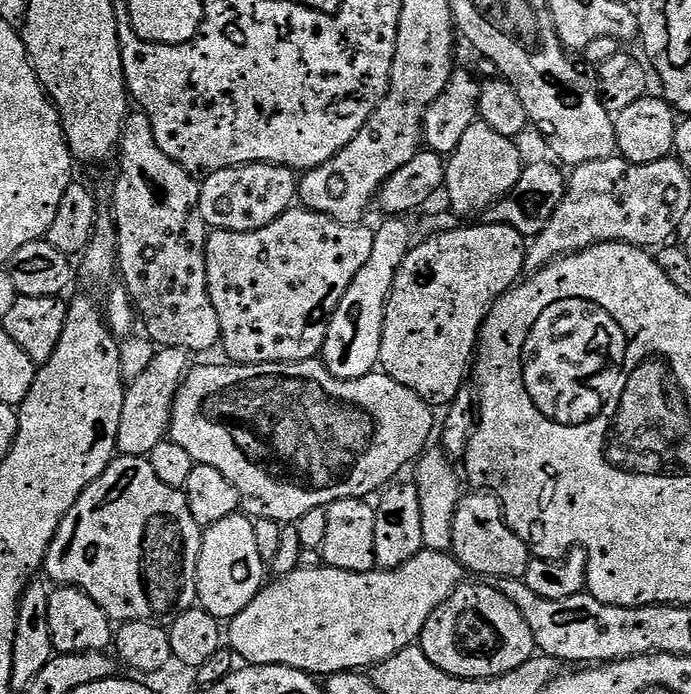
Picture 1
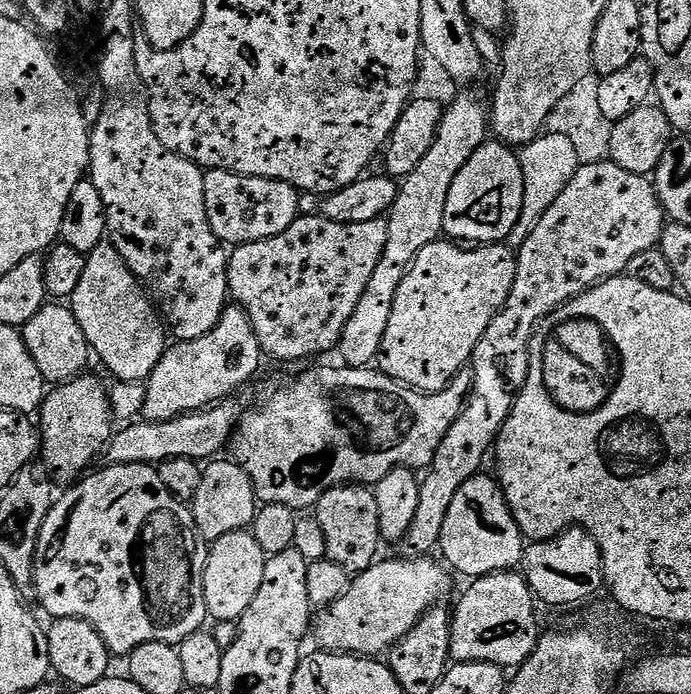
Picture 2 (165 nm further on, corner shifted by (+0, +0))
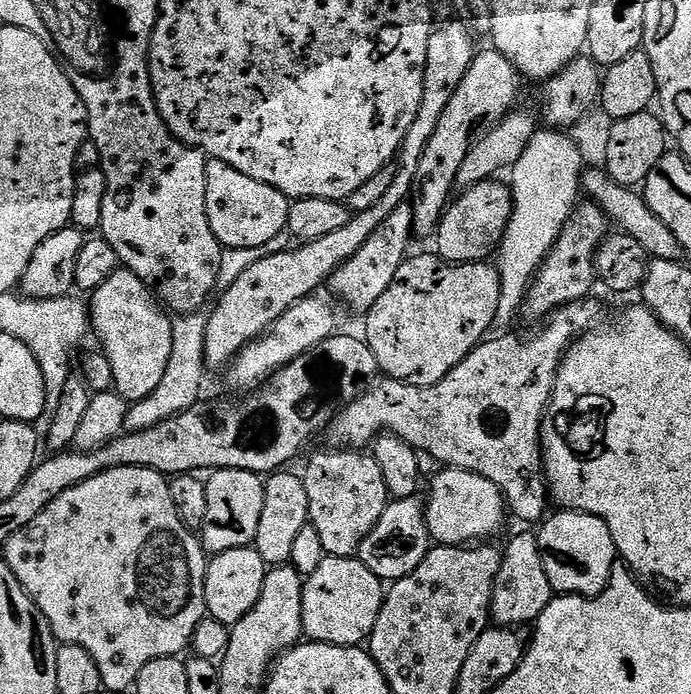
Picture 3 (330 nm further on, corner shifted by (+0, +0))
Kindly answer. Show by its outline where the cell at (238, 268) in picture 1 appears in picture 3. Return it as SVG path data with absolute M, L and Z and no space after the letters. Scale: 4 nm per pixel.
M403 203L374 230L374 234L370 235L352 258L332 271L327 287L332 287L333 294L341 296L354 311L360 312L359 314L367 313L374 302L378 302L378 298L386 294L386 286L394 282L398 266L402 266L409 255L408 232L410 236L410 208L407 203Z

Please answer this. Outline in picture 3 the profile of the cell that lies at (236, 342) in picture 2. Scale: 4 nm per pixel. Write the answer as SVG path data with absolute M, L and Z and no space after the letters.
M448 22L437 25L427 43L426 66L423 70L422 103L418 116L407 131L406 138L400 144L389 189L368 211L355 213L341 229L326 234L323 238L307 241L296 249L275 252L254 266L246 266L229 288L219 293L220 301L213 312L207 313L208 325L204 331L204 363L209 369L231 365L236 353L242 351L252 340L258 339L275 320L282 318L290 306L307 296L317 293L327 283L332 271L342 266L362 248L363 243L411 195L413 180L418 170L418 162L425 152L426 142L434 134L442 111L453 97L458 83L469 69L476 53L476 46L467 30L460 22Z

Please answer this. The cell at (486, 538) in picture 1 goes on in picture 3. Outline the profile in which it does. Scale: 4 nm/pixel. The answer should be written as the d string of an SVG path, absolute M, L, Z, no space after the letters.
M444 466L439 471L424 504L429 537L440 546L468 546L492 538L504 524L504 512L506 516L506 501L500 488L470 470Z

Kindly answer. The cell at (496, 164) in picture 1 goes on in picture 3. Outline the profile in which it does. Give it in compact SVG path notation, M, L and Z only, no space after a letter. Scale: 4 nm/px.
M499 179L484 180L472 188L463 189L444 210L440 227L434 233L435 251L449 264L475 264L484 262L497 251L497 247L511 218L513 198L507 183Z

